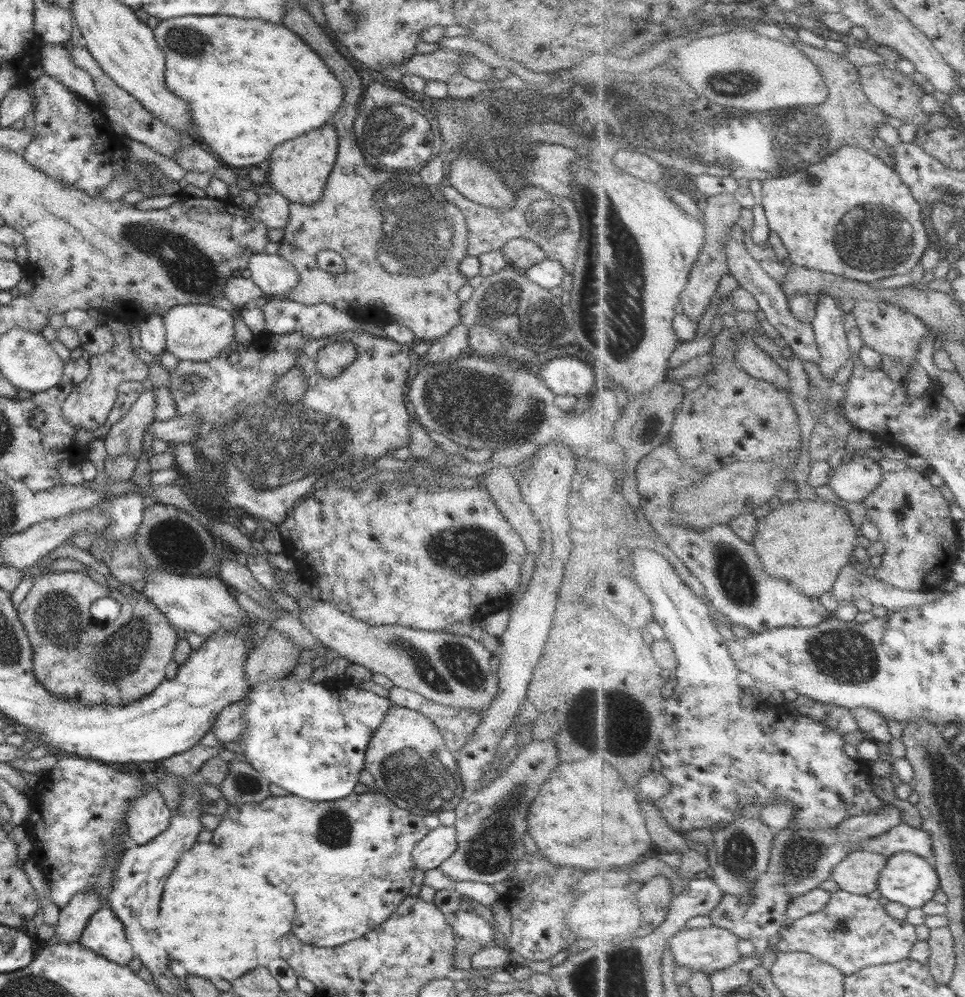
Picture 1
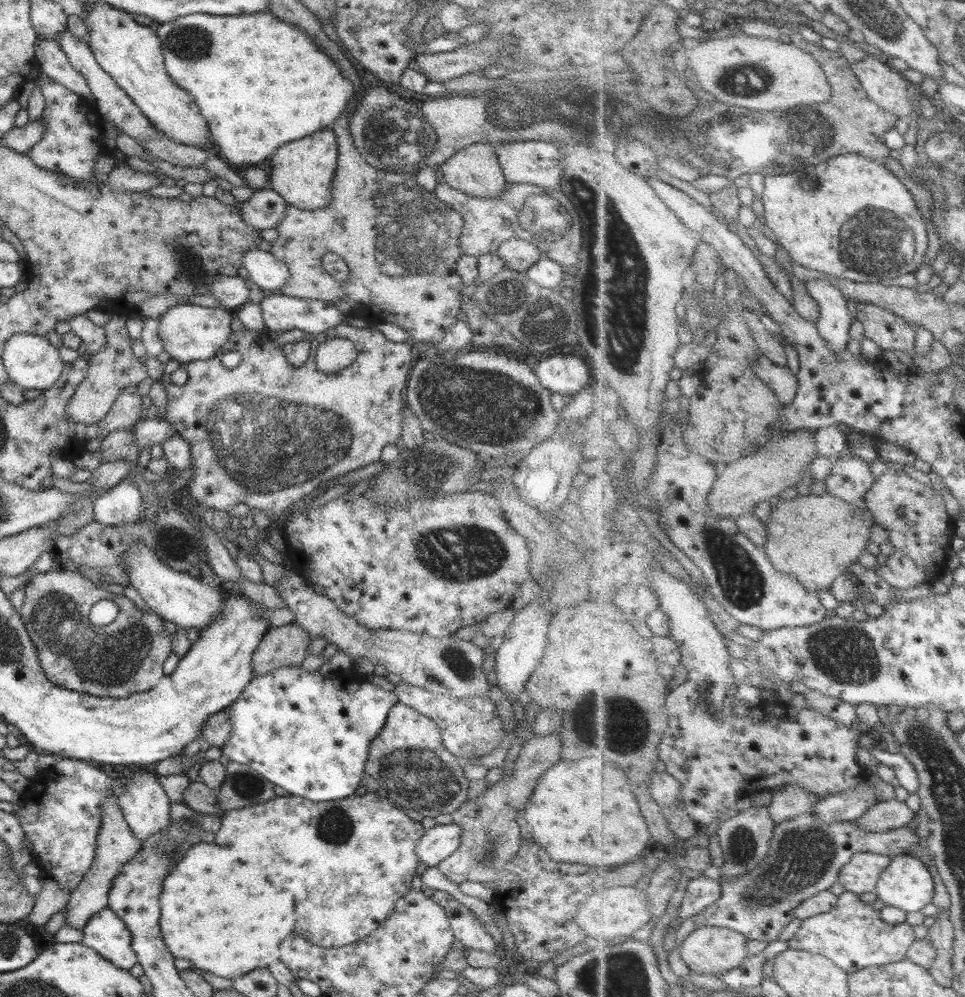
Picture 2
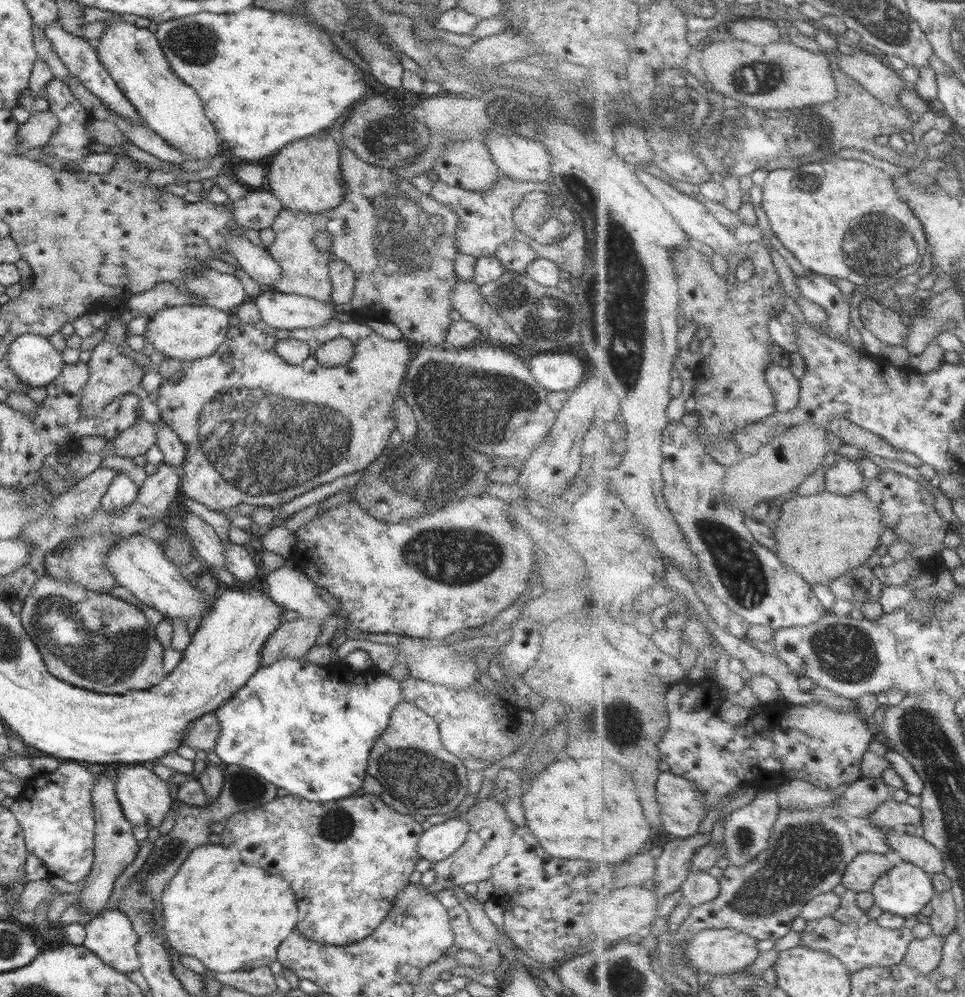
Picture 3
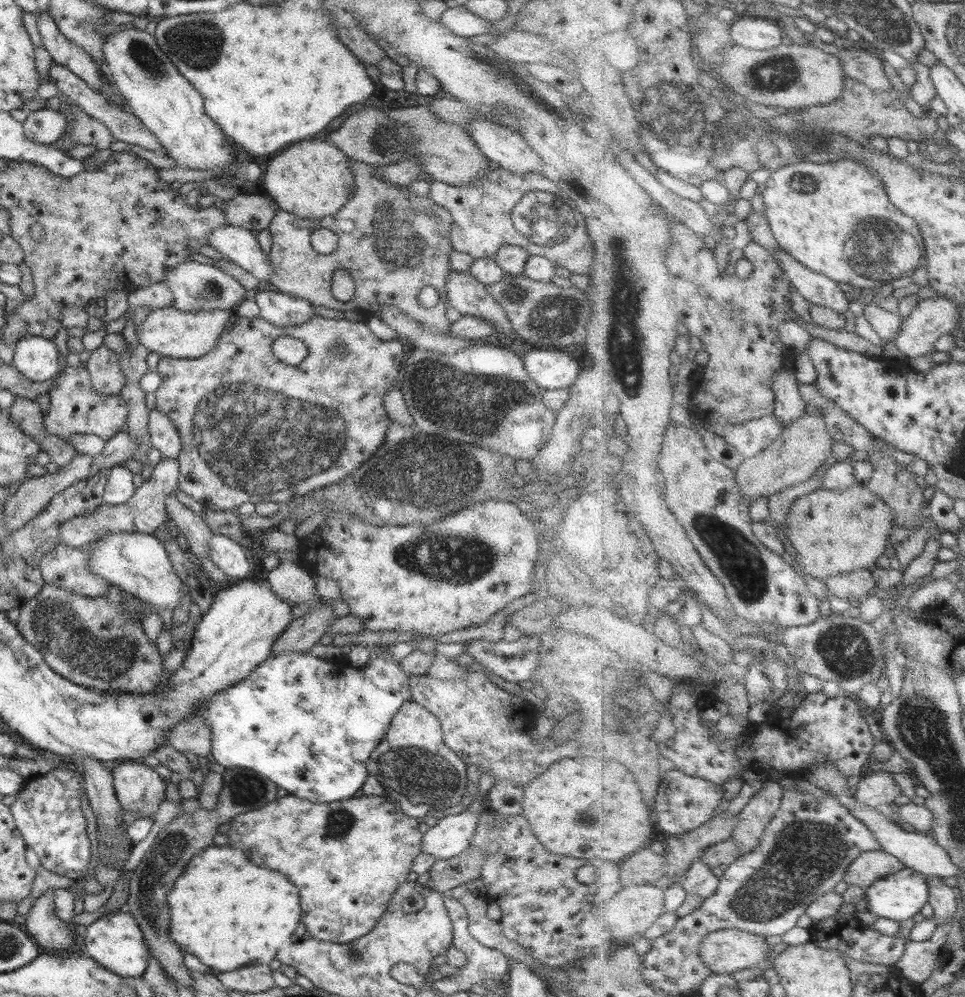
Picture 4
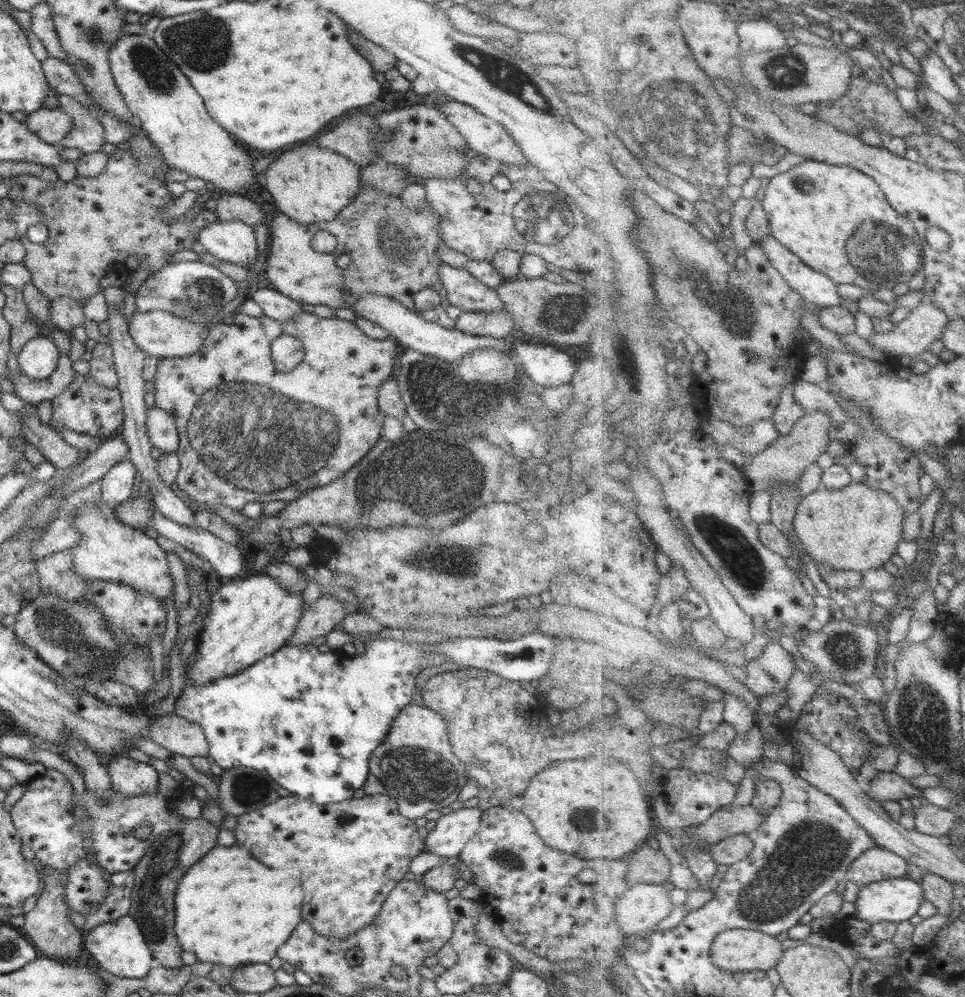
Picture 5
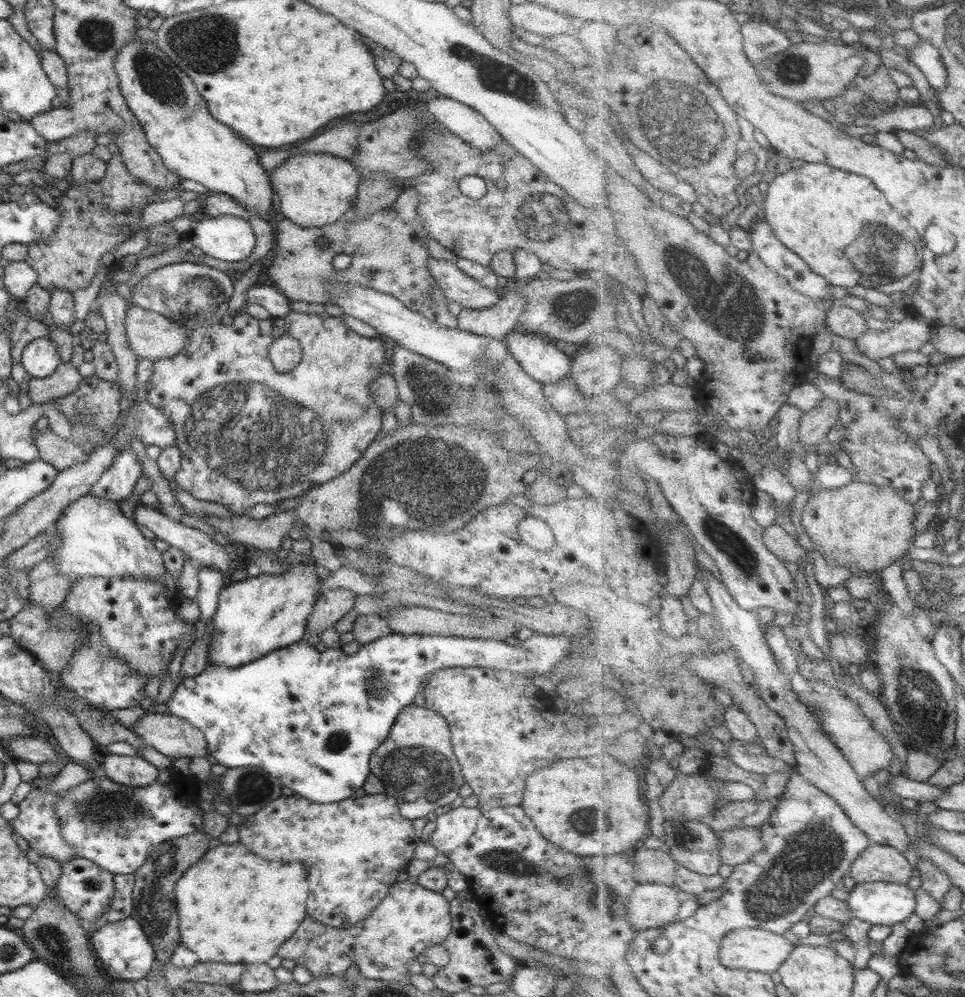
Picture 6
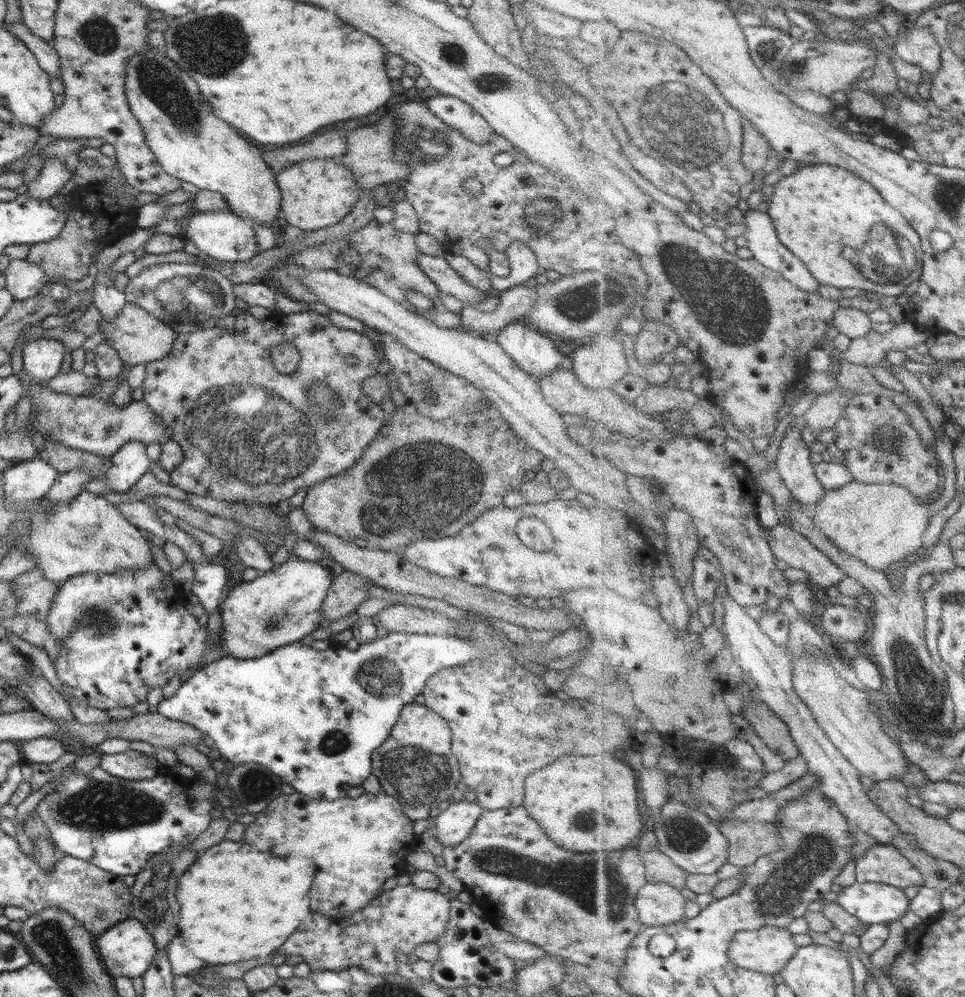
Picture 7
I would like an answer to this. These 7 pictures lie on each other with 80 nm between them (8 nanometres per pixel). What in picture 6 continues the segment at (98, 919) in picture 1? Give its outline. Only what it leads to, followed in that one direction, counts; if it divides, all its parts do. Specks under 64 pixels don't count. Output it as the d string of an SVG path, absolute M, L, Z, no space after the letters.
M134 918L106 923L105 926L91 930L91 948L98 960L106 966L106 972L113 978L122 981L146 980L155 962L154 947L147 934Z

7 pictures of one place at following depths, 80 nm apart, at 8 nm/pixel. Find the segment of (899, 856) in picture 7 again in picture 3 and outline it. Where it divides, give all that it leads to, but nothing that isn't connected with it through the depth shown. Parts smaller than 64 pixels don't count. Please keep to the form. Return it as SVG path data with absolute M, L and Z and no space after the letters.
M876 852L860 854L844 875L843 886L856 892L871 892L887 873L894 869L894 862L886 854Z

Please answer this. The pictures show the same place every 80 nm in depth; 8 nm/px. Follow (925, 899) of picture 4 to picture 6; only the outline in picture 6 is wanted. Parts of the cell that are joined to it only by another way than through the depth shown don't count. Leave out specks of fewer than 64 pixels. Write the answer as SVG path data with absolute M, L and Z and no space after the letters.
M860 883L850 894L847 903L853 917L874 925L894 927L919 909L919 890L914 892L906 883Z

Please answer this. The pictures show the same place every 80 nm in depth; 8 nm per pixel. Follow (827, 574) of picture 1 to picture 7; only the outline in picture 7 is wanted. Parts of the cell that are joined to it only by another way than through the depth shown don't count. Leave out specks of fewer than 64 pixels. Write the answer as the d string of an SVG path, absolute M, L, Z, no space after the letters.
M854 480L842 488L827 489L827 496L809 513L816 526L842 550L862 559L872 568L884 571L924 546L924 536L933 516L927 503L918 497L901 484L868 484Z

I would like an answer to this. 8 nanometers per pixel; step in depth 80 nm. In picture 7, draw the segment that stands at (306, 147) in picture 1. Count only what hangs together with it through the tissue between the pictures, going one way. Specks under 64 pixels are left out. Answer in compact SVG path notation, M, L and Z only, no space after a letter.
M322 158L303 160L275 175L282 193L281 210L287 225L306 231L317 231L340 222L358 202L359 187L351 170L336 160Z

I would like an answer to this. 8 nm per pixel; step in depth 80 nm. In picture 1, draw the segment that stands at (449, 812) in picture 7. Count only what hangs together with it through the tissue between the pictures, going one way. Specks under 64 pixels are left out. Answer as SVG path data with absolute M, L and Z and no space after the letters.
M439 825L417 843L412 852L416 869L423 872L438 868L457 850L457 830L454 825Z

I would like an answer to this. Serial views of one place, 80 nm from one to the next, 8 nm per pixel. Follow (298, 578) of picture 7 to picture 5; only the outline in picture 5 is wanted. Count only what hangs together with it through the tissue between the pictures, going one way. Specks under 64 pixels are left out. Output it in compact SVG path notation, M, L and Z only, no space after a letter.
M266 574L222 581L211 595L211 609L203 630L196 634L196 662L190 669L186 666L188 680L185 684L203 685L224 675L238 674L281 650L296 632L303 615L302 604L302 591L289 591Z

